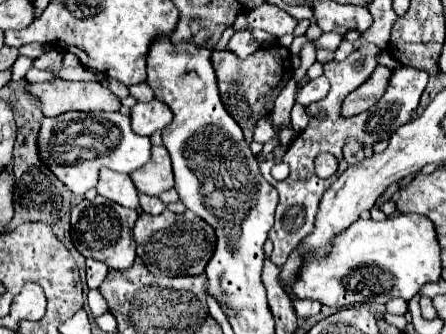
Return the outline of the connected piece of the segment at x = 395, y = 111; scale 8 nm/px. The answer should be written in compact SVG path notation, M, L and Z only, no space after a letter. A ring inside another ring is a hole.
M369 43L369 45L363 45L357 51L353 51L345 61L329 61L329 63L323 65L323 69L325 69L323 75L329 79L331 91L329 91L329 95L323 101L309 105L307 113L315 115L315 119L311 119L307 129L301 131L293 139L293 143L289 145L289 151L283 157L283 161L291 167L291 173L289 173L289 177L285 181L275 181L271 177L271 167L274 165L272 159L266 159L259 164L263 177L279 191L277 217L275 217L275 225L269 231L269 241L273 243L273 251L269 253L269 261L273 261L277 267L283 267L287 257L289 257L289 253L295 249L295 245L313 231L315 215L317 215L317 209L319 209L319 201L321 201L323 193L331 187L331 183L339 177L339 173L337 173L337 175L333 175L329 179L319 179L317 175L315 175L315 179L311 179L311 173L315 173L313 171L313 159L319 153L325 153L325 151L333 153L337 157L337 161L339 161L339 167L345 171L347 169L347 161L343 159L341 149L343 149L347 137L355 137L363 145L373 145L373 143L377 143L381 139L389 139L397 127L401 127L403 123L407 123L413 117L413 113L415 113L415 109L419 105L419 97L425 91L429 75L425 71L421 71L421 69L399 65L393 71L393 75L391 75L387 91L383 93L383 97L371 109L367 109L367 111L363 111L359 115L353 115L353 117L341 117L339 103L343 103L343 97L347 97L355 87L359 87L371 75L371 71L377 67L379 51L381 51L379 47ZM357 61L361 63L359 69L355 67Z

